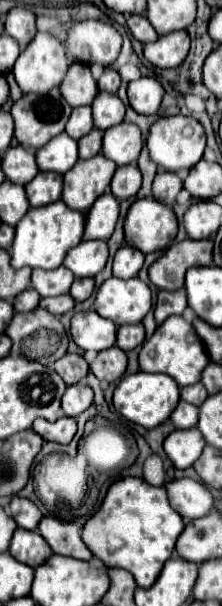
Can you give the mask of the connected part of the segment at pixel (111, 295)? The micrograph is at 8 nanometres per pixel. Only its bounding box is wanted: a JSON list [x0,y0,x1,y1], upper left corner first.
[96,278,152,324]

